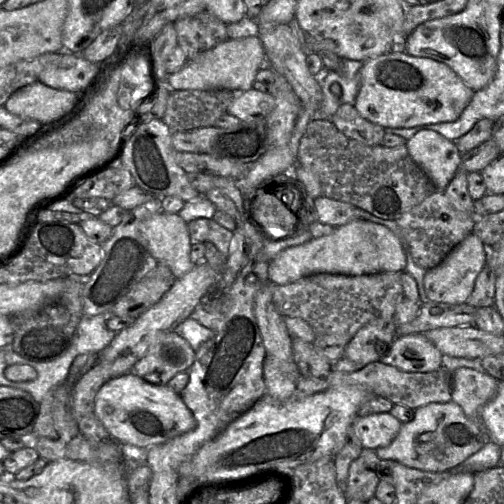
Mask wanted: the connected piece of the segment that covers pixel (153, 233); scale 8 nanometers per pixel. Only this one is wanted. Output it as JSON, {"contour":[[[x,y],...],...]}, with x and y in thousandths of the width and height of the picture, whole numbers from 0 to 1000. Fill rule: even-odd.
{"contour":[[[323,417],[280,444],[296,502],[313,524],[333,528],[349,554],[389,526],[377,514],[381,482],[371,446],[355,425]]]}

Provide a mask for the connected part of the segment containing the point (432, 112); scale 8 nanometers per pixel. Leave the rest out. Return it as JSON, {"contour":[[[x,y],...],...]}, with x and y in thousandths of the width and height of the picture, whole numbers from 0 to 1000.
{"contour":[[[806,103],[758,107],[720,121],[700,210],[714,228],[762,254],[815,254],[899,242],[935,200],[942,181],[885,127]]]}

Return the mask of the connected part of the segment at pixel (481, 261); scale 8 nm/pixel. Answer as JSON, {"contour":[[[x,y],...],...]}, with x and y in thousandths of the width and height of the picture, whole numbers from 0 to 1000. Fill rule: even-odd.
{"contour":[[[942,466],[923,470],[865,530],[849,536],[839,554],[841,581],[851,599],[921,603],[938,579],[950,542],[964,528],[968,494]]]}

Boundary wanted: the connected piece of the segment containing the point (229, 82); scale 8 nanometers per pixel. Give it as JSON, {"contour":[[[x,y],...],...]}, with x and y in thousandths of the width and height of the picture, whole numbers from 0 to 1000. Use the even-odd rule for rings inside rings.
{"contour":[[[510,71],[452,75],[417,99],[373,121],[355,141],[337,147],[343,179],[433,179],[488,181],[504,165],[514,137],[526,129],[526,97]]]}

